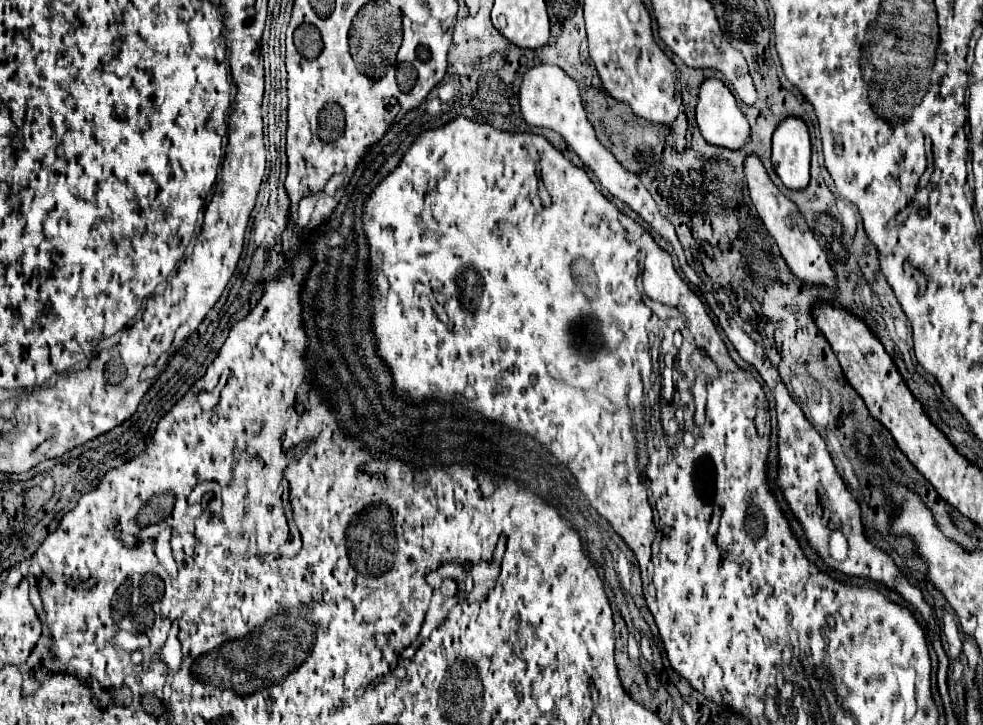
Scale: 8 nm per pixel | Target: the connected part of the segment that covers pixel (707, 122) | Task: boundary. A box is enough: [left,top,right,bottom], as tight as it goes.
[695,78,749,148]

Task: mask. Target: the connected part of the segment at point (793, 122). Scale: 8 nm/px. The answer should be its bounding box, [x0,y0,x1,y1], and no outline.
[773,118,811,190]

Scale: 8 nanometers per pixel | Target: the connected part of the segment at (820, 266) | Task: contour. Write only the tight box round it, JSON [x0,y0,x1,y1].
[745,154,835,288]

